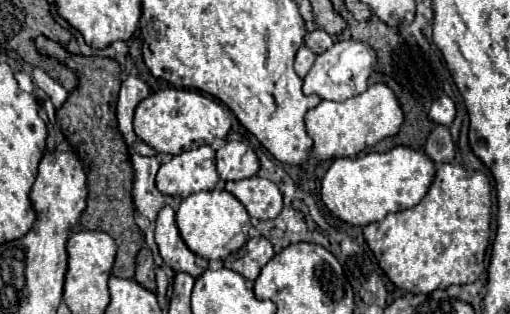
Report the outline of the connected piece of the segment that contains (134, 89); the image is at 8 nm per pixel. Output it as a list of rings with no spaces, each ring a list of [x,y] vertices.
[[[128,76],[122,82],[122,90],[120,90],[118,106],[116,106],[116,118],[118,118],[118,128],[124,134],[124,140],[128,146],[132,146],[136,142],[136,134],[132,130],[134,110],[136,110],[138,102],[144,100],[148,94],[150,94],[150,88],[140,76]]]

